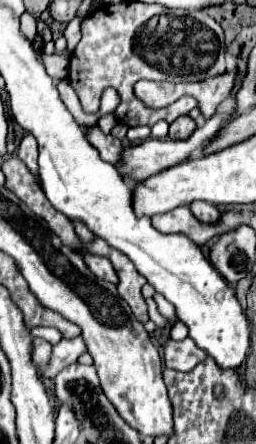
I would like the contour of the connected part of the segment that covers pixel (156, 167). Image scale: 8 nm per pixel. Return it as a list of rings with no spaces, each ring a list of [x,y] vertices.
[[[211,117],[207,119],[201,127],[195,129],[195,133],[185,139],[185,141],[173,141],[173,139],[147,139],[139,145],[131,145],[125,147],[125,153],[121,153],[121,165],[117,165],[117,171],[123,175],[123,179],[131,179],[131,181],[143,181],[167,167],[173,167],[177,163],[183,163],[187,159],[191,159],[193,155],[201,153],[203,147],[219,133],[219,129],[223,127],[221,117]]]

